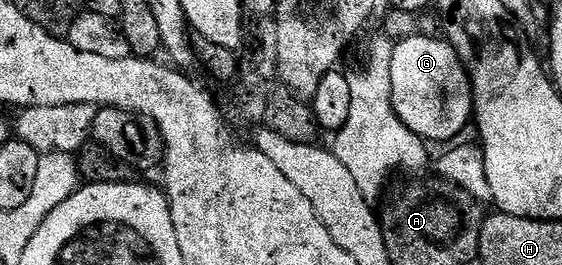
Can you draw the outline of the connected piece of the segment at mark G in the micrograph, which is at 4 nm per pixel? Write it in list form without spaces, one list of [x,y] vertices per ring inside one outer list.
[[[417,34],[414,38],[407,38],[395,44],[391,53],[391,99],[396,116],[410,129],[425,141],[446,141],[461,133],[470,123],[474,112],[472,110],[472,84],[468,72],[462,66],[457,51],[451,43],[442,37],[428,38]]]

